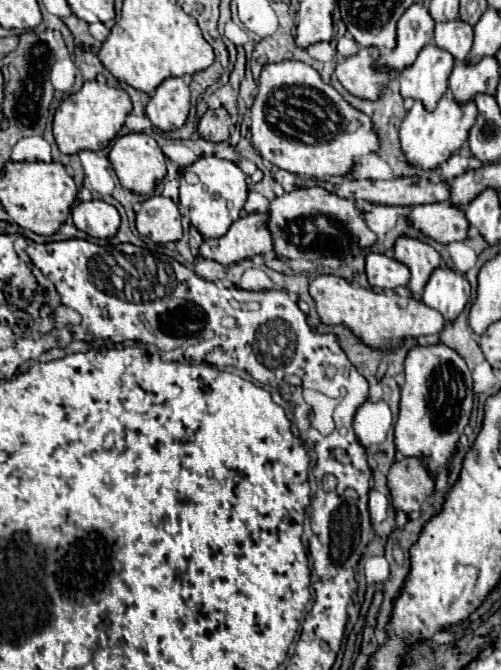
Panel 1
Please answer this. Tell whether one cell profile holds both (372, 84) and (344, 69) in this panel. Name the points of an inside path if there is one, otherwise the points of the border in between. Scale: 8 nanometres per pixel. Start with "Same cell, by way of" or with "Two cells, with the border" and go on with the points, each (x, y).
Same cell, by way of (358, 74)

